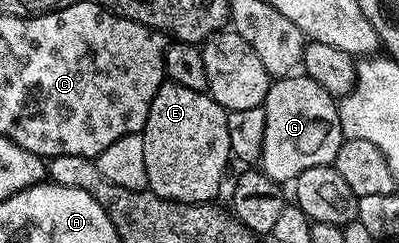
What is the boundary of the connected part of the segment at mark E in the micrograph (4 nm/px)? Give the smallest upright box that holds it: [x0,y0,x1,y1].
[141,82,233,206]

